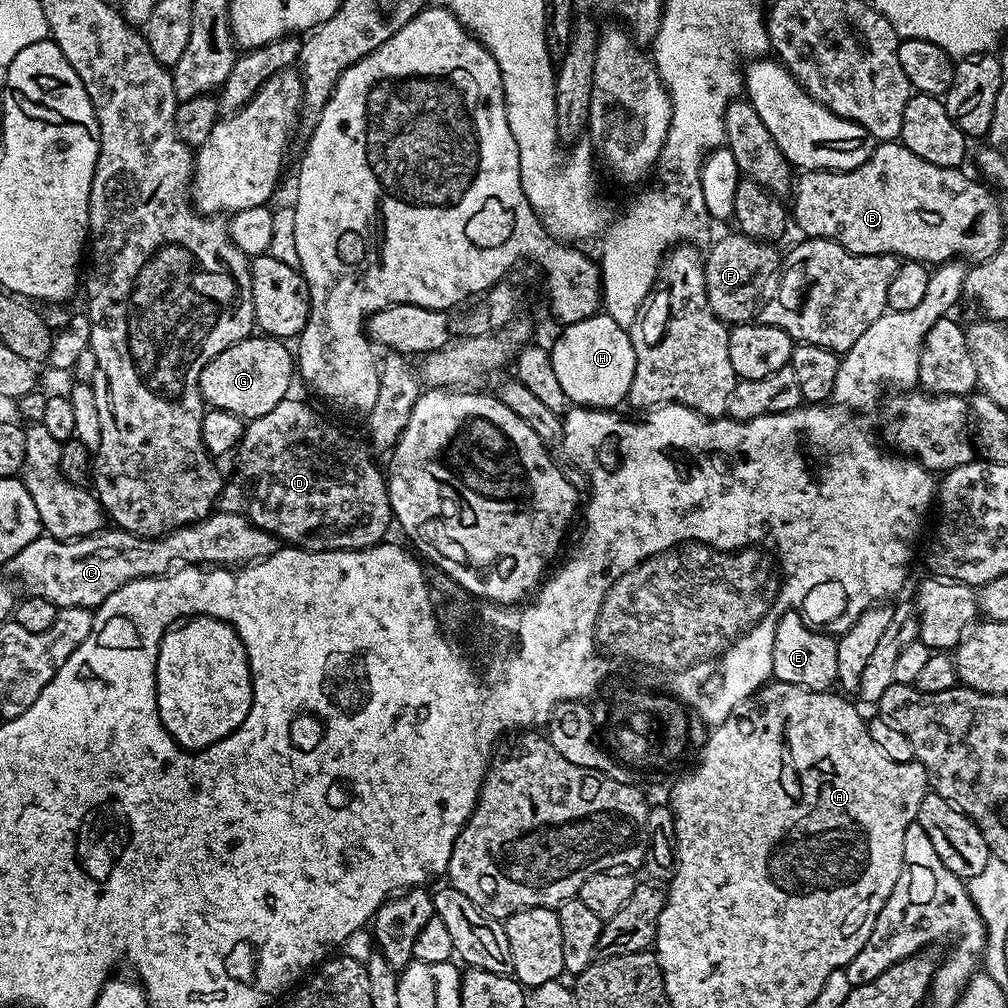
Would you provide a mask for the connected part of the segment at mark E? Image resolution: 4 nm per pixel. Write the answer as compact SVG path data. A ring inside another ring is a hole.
M799 611L786 613L778 622L778 630L774 630L772 676L787 684L809 688L812 692L827 692L836 684L837 670L836 640L809 624Z

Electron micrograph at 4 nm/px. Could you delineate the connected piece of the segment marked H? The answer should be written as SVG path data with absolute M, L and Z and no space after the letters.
M598 312L582 321L565 325L562 334L550 346L551 361L557 373L558 382L565 391L569 403L579 407L603 408L605 410L617 409L627 399L630 382L633 381L634 348L631 333L620 326L605 312Z

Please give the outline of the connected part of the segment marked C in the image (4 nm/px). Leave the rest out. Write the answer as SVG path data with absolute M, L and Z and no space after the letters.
M223 510L213 511L211 516L200 520L196 524L187 524L185 528L176 528L164 536L149 538L136 536L133 532L119 530L101 530L92 536L81 536L79 540L55 540L54 537L42 534L30 542L30 546L22 546L14 558L10 558L6 565L6 571L14 579L20 580L25 588L24 592L29 596L46 598L47 601L61 608L99 608L114 590L126 586L135 580L150 578L151 576L167 576L177 568L185 566L223 566L229 570L237 566L255 564L261 560L267 560L278 551L276 537L254 526L245 516L238 516L233 512Z

